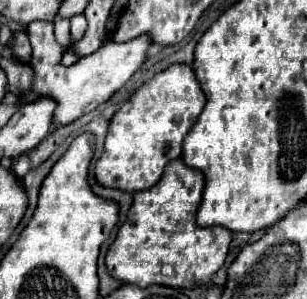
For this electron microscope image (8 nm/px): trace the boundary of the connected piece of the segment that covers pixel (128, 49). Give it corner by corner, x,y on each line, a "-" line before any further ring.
31,22
27,26
27,32
33,46
31,66
35,70
33,90
27,94
27,100
35,100
37,96
45,96
45,94
51,96
57,102
55,120
59,124
69,124
77,120
79,116
95,110
103,102
107,102
141,68
153,44
151,38
147,38
147,34
141,34
139,38
117,42
117,44
103,42
103,46
97,52
83,56
81,60
77,60
77,64
61,66
62,56
67,48
57,44
57,40
53,38
53,22

